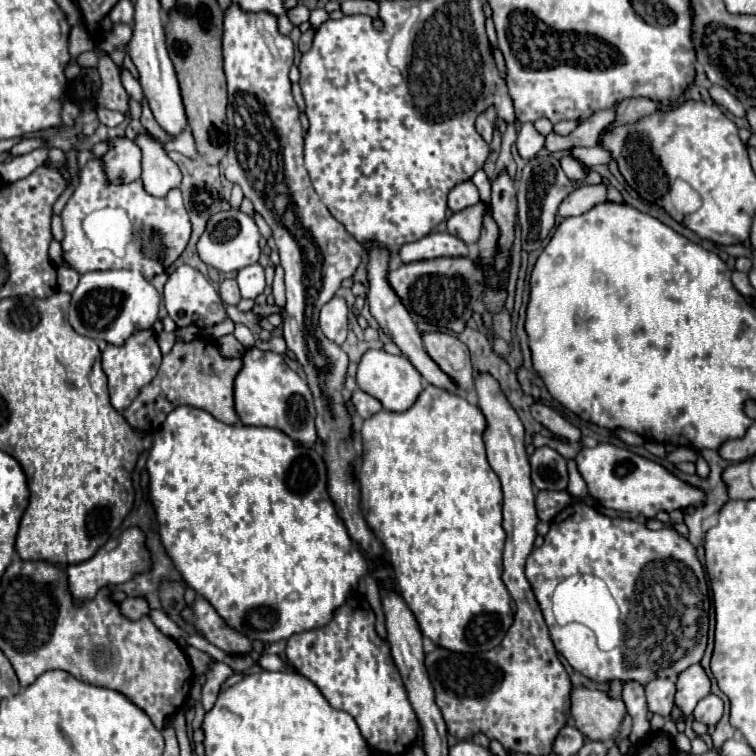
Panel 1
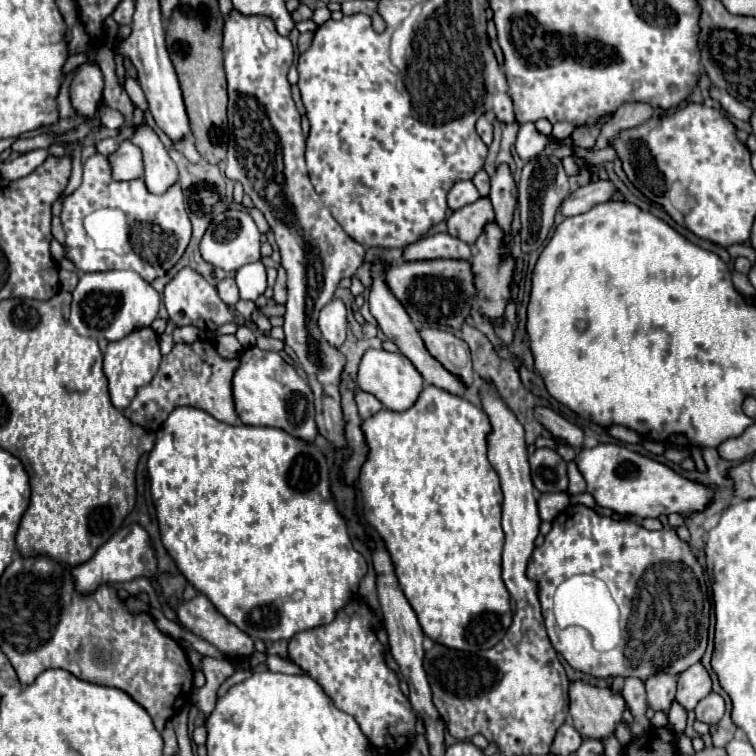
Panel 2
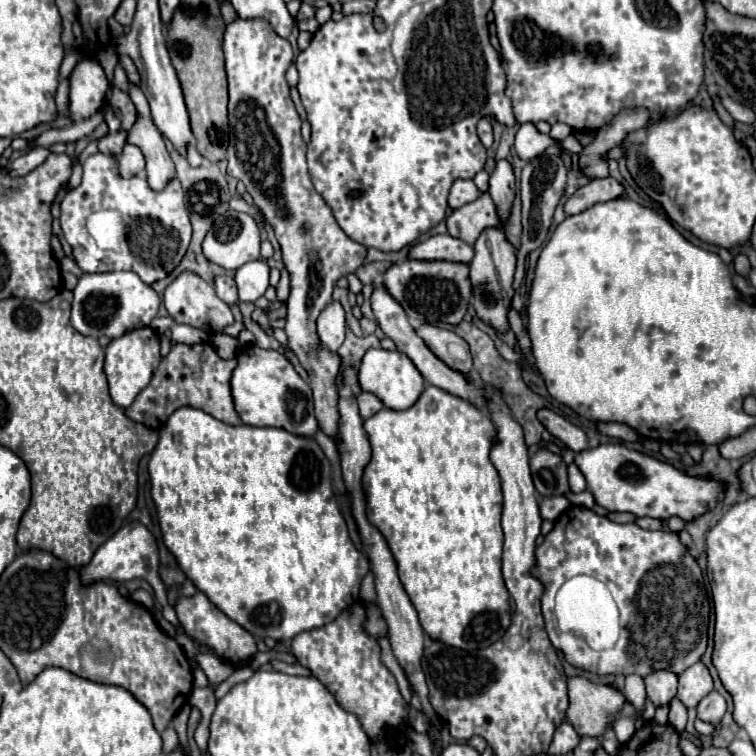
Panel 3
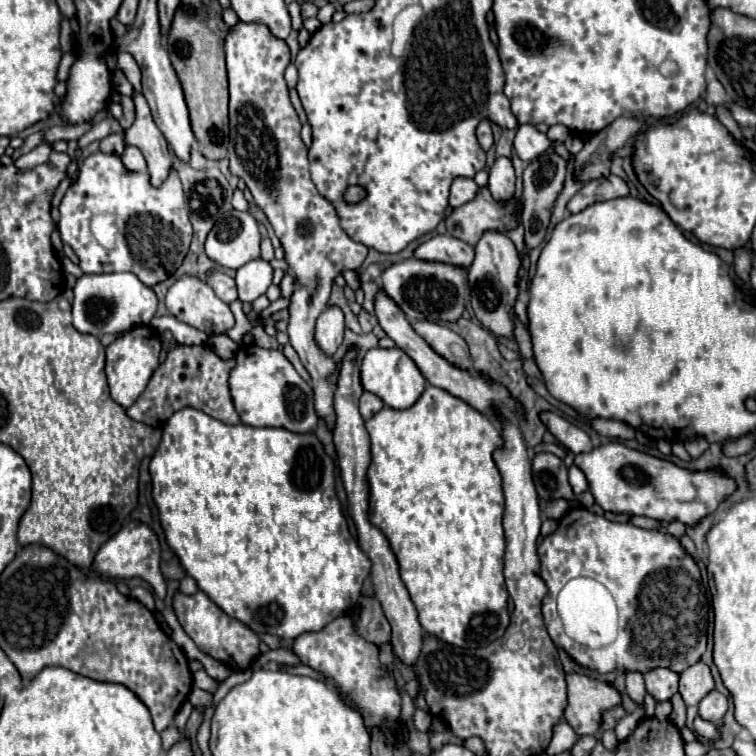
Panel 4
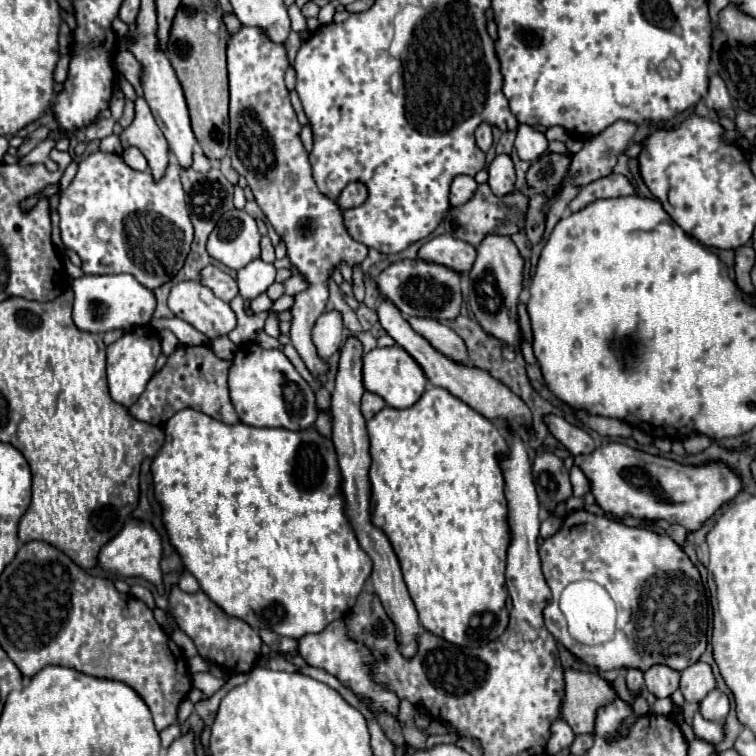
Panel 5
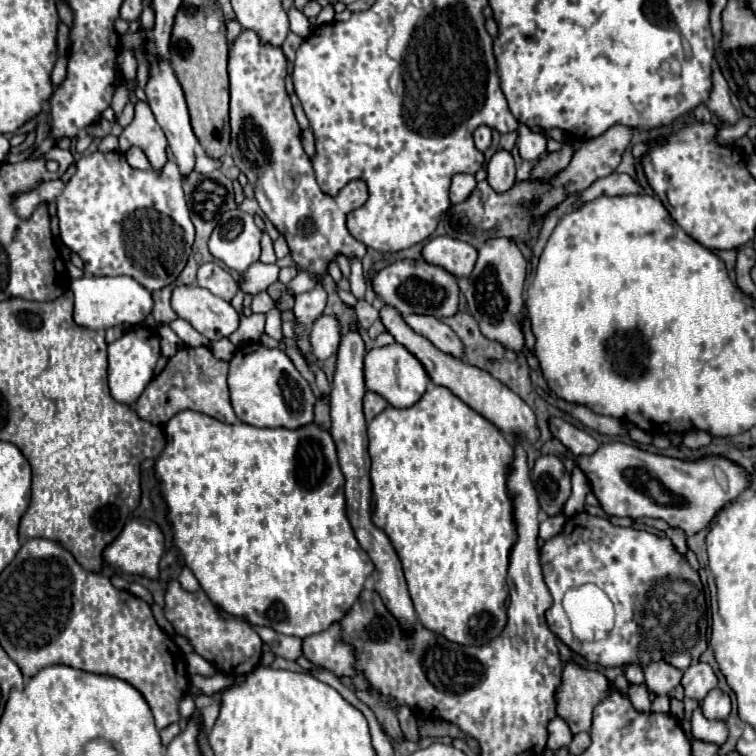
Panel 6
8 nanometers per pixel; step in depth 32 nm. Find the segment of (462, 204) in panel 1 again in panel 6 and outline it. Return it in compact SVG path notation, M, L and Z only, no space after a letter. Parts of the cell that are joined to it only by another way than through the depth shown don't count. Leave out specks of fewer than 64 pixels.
M454 174L452 184L450 184L452 204L458 204L460 200L466 200L474 188L476 188L476 178L472 174Z

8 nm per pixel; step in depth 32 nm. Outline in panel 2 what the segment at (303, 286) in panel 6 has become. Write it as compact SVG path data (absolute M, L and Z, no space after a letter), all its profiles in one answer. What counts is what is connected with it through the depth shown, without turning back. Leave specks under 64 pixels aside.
M278 268L278 280L274 284L274 300L278 304L286 302L286 270Z

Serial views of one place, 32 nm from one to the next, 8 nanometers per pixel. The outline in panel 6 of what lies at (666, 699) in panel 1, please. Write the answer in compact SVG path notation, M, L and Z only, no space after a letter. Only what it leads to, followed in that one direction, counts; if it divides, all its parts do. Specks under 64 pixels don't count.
M658 660L658 662L650 662L644 668L644 674L646 674L648 690L654 692L656 696L666 696L680 684L684 672L664 660Z

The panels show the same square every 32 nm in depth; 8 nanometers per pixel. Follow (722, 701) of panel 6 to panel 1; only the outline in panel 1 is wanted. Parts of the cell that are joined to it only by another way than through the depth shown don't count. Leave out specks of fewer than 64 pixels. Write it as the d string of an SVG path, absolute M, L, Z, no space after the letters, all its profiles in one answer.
M708 694L694 708L694 718L698 722L704 722L710 728L718 724L718 720L722 718L722 714L724 714L724 702L716 694Z

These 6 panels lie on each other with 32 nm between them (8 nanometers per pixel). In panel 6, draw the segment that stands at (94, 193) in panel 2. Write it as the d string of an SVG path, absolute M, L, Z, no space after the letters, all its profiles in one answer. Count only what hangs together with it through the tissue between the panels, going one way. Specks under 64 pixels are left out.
M92 152L92 154L86 154L82 156L78 162L76 162L76 172L74 176L68 180L68 182L62 182L62 180L46 180L46 182L40 182L36 188L32 190L22 190L22 192L14 192L12 194L12 206L16 210L18 216L32 216L34 210L40 206L40 204L50 204L54 202L56 208L58 208L58 220L60 220L60 236L62 236L62 242L72 250L76 252L82 262L84 262L84 272L86 274L92 274L92 276L130 276L134 278L138 284L142 284L146 290L150 292L156 292L156 290L162 290L164 286L172 284L180 272L184 270L186 262L188 262L188 256L192 252L192 242L194 242L194 224L190 220L190 212L188 212L188 204L186 204L186 198L184 198L184 192L182 192L182 180L180 180L180 172L176 168L174 162L166 162L162 170L136 170L132 168L124 154L122 152Z

